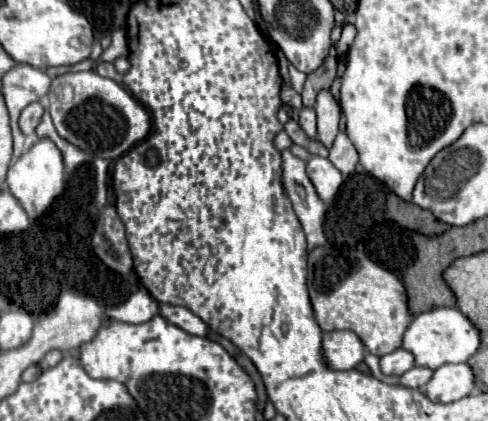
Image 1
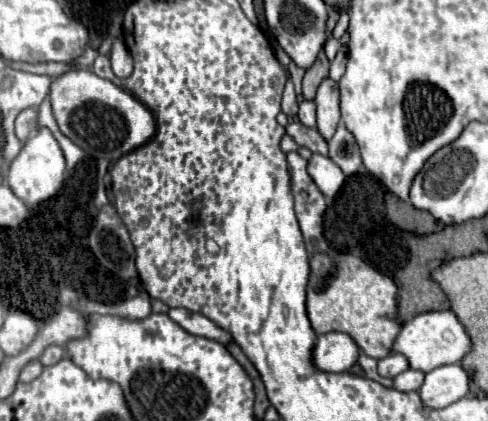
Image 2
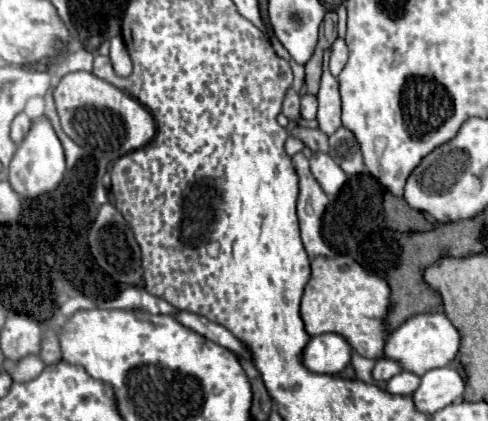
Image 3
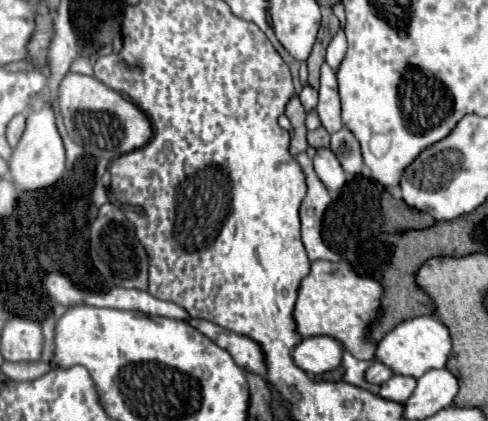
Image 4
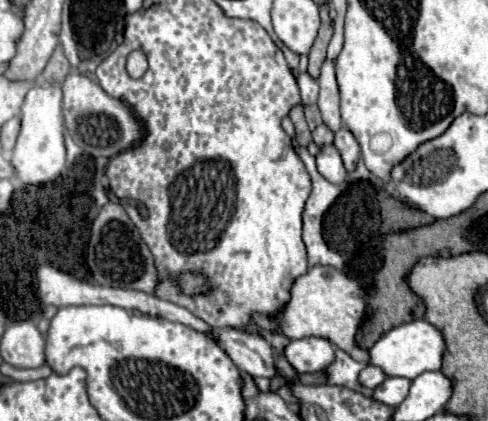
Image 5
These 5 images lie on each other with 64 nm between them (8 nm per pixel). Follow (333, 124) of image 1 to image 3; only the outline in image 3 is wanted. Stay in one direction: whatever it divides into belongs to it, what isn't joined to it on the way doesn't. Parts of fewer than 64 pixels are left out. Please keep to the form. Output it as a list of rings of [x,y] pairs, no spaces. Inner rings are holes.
[[[324,66],[320,90],[318,90],[318,128],[332,136],[340,128],[340,92],[338,80],[330,74],[328,66]]]

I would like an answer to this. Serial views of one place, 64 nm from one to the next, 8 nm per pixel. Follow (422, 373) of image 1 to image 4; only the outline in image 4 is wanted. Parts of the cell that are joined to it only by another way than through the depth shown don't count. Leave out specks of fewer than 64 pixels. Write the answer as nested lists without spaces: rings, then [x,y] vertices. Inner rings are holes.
[[[396,374],[388,382],[382,384],[380,396],[386,400],[394,400],[394,402],[406,402],[408,396],[414,392],[414,388],[416,388],[416,378]]]

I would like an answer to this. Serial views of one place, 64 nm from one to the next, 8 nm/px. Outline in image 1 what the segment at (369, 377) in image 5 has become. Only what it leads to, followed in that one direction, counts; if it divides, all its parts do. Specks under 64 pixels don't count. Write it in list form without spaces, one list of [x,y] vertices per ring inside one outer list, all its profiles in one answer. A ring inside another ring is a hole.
[[[398,348],[398,350],[382,356],[380,366],[382,366],[384,374],[398,374],[400,376],[414,366],[414,356],[412,356],[412,352],[404,350],[404,348]]]

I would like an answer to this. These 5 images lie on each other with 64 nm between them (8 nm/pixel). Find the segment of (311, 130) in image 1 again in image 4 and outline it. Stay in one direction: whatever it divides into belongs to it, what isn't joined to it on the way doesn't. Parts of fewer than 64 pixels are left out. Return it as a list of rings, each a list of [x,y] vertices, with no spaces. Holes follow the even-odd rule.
[[[304,86],[298,96],[300,96],[300,102],[302,102],[302,106],[304,106],[306,112],[310,112],[310,110],[316,108],[316,104],[318,104],[318,92],[312,86]]]

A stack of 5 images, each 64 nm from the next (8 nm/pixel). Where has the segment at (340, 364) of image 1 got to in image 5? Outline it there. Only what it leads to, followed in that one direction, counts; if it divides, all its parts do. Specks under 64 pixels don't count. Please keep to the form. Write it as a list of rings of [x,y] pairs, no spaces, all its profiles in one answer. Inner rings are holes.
[[[302,338],[292,340],[284,354],[288,362],[300,372],[320,372],[334,362],[334,344],[324,338]]]

